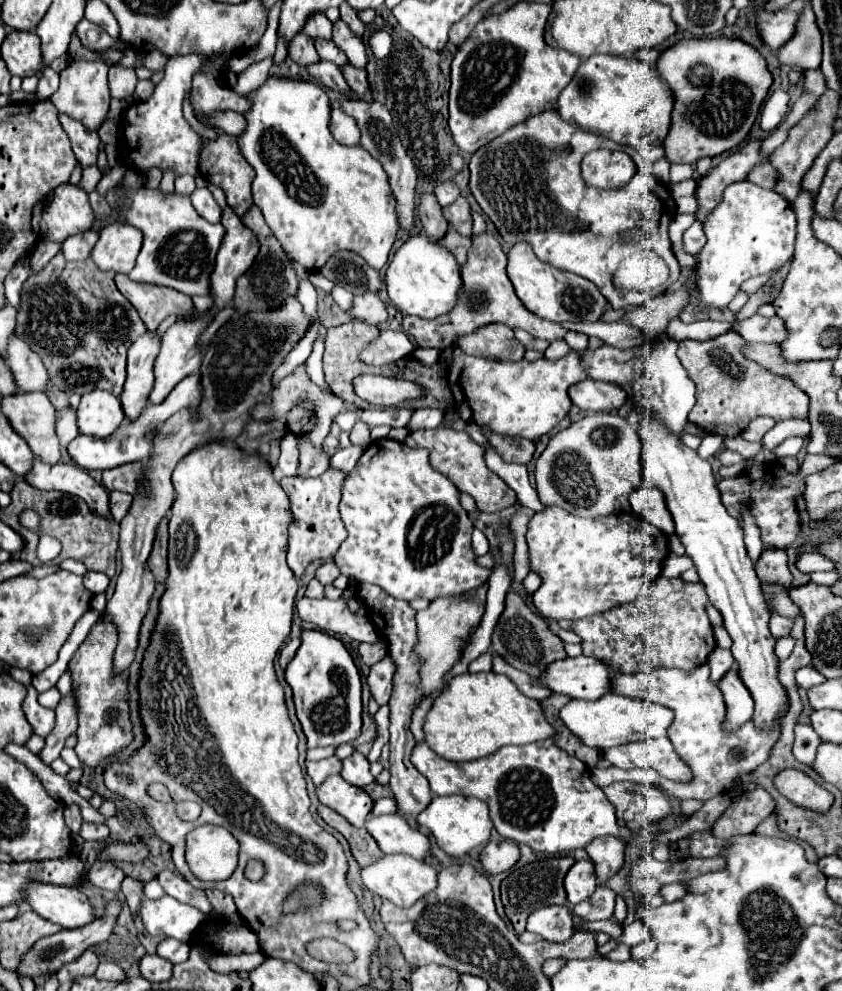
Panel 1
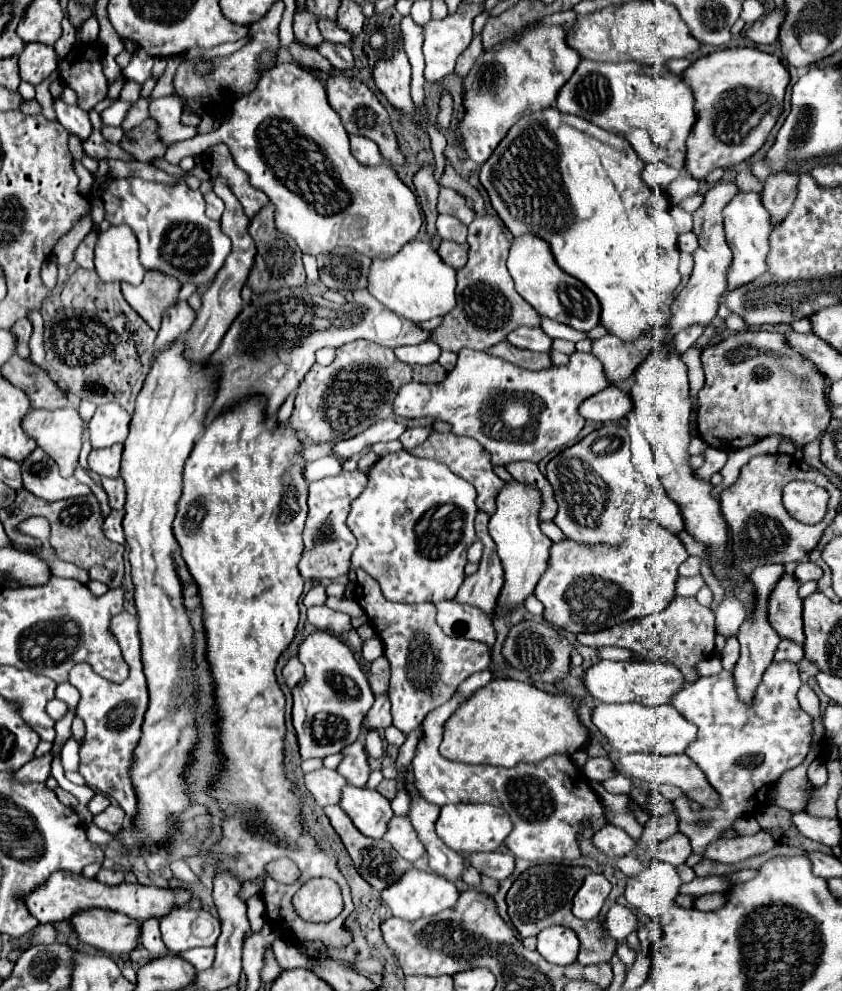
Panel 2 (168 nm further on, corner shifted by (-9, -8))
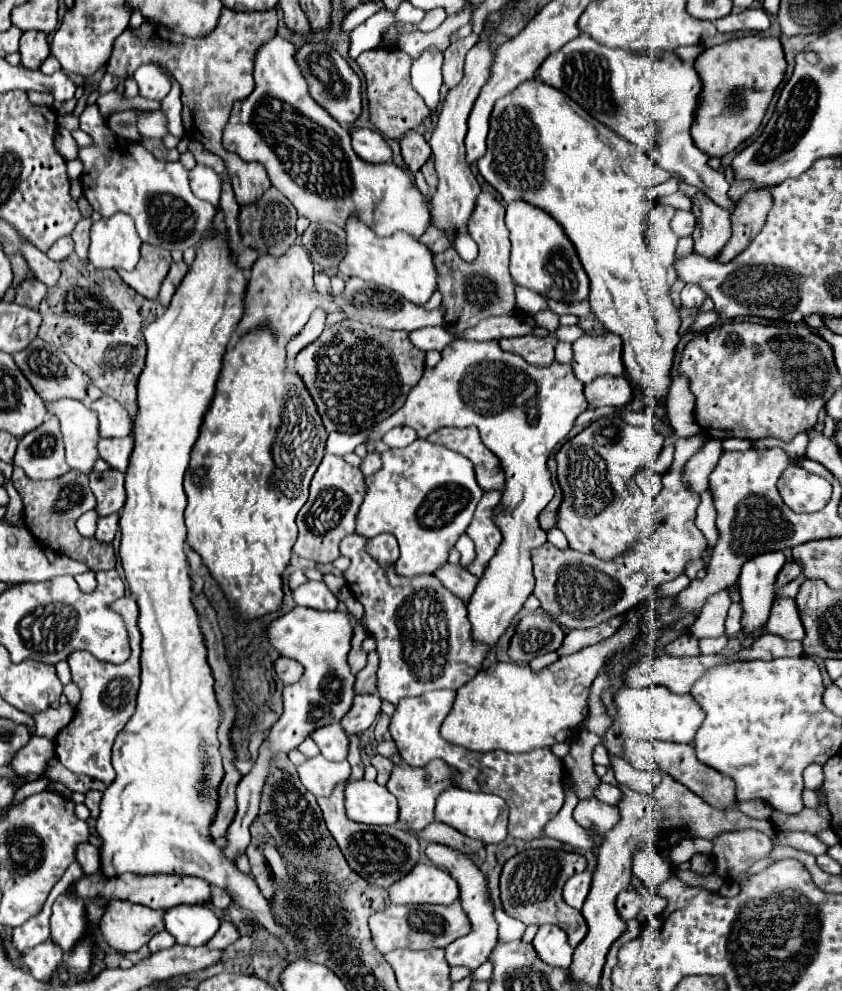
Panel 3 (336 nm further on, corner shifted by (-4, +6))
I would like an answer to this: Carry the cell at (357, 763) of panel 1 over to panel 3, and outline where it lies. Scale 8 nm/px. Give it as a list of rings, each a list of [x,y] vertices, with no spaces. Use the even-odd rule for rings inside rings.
[[[340,723],[316,729],[314,733],[310,733],[310,739],[314,739],[320,753],[330,761],[342,761],[348,755],[348,735],[340,727]]]

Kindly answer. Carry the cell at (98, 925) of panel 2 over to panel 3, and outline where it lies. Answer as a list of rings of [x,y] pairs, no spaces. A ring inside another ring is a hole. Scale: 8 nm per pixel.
[[[114,899],[106,907],[100,921],[102,939],[120,953],[138,951],[142,945],[154,937],[154,933],[164,929],[164,909],[150,909],[130,901]]]

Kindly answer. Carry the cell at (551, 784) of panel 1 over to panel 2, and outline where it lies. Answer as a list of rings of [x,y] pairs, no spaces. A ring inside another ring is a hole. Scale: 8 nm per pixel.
[[[479,671],[459,685],[457,695],[453,695],[445,705],[431,711],[425,721],[425,737],[421,739],[417,753],[413,757],[411,769],[419,787],[419,793],[439,807],[447,803],[489,803],[503,807],[513,823],[513,831],[507,835],[505,845],[517,859],[547,863],[547,861],[565,861],[581,857],[581,831],[583,823],[589,823],[593,831],[607,825],[607,813],[591,781],[579,771],[567,755],[549,755],[539,763],[517,763],[511,769],[491,767],[491,765],[467,765],[445,759],[437,751],[437,737],[443,735],[445,719],[471,695],[471,691],[481,689],[493,679],[493,673]],[[567,757],[567,759],[565,759]],[[563,759],[563,763],[557,763]]]

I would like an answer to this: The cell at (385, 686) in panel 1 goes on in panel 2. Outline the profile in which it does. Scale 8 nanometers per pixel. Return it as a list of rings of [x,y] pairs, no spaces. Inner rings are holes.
[[[389,693],[377,695],[375,697],[375,705],[371,707],[371,711],[365,717],[367,721],[363,721],[365,731],[367,729],[385,729],[391,725],[391,703],[389,703]]]

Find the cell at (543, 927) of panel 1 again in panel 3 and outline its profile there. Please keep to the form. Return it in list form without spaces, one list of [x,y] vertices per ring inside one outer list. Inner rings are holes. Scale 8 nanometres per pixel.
[[[542,925],[532,941],[538,957],[550,965],[550,967],[560,967],[568,969],[572,963],[572,953],[574,949],[568,945],[566,933],[558,929],[558,925]]]

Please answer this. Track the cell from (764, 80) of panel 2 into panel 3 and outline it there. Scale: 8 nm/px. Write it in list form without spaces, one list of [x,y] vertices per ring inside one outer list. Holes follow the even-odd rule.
[[[750,35],[706,49],[694,65],[702,77],[704,89],[692,125],[692,139],[706,155],[724,157],[758,131],[788,67],[784,49],[780,39]]]

